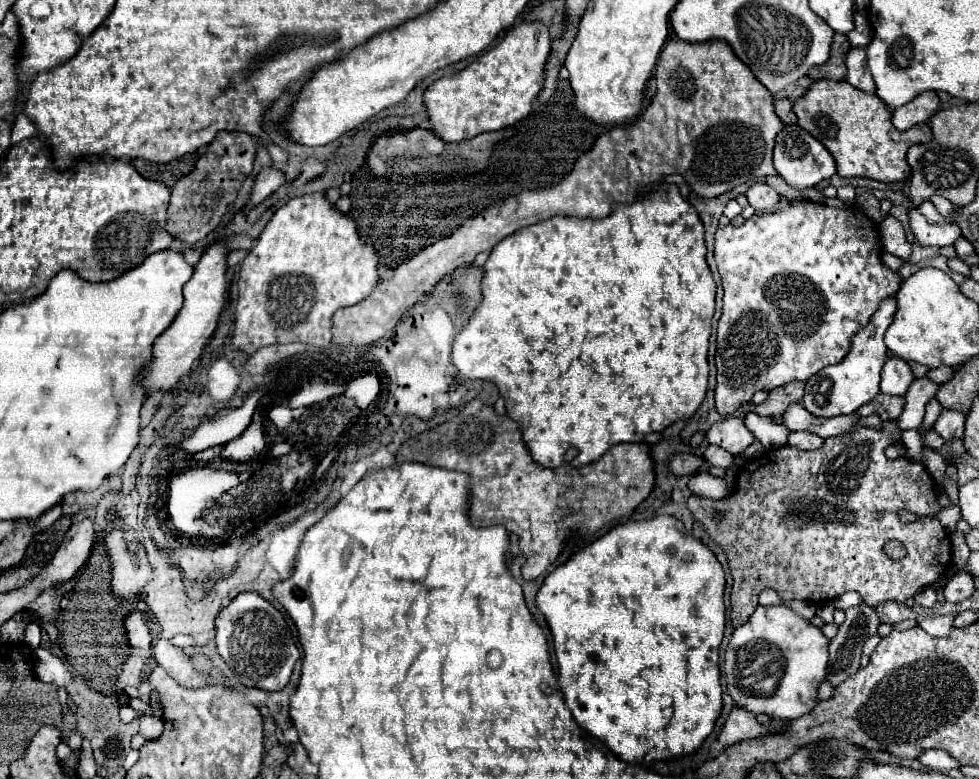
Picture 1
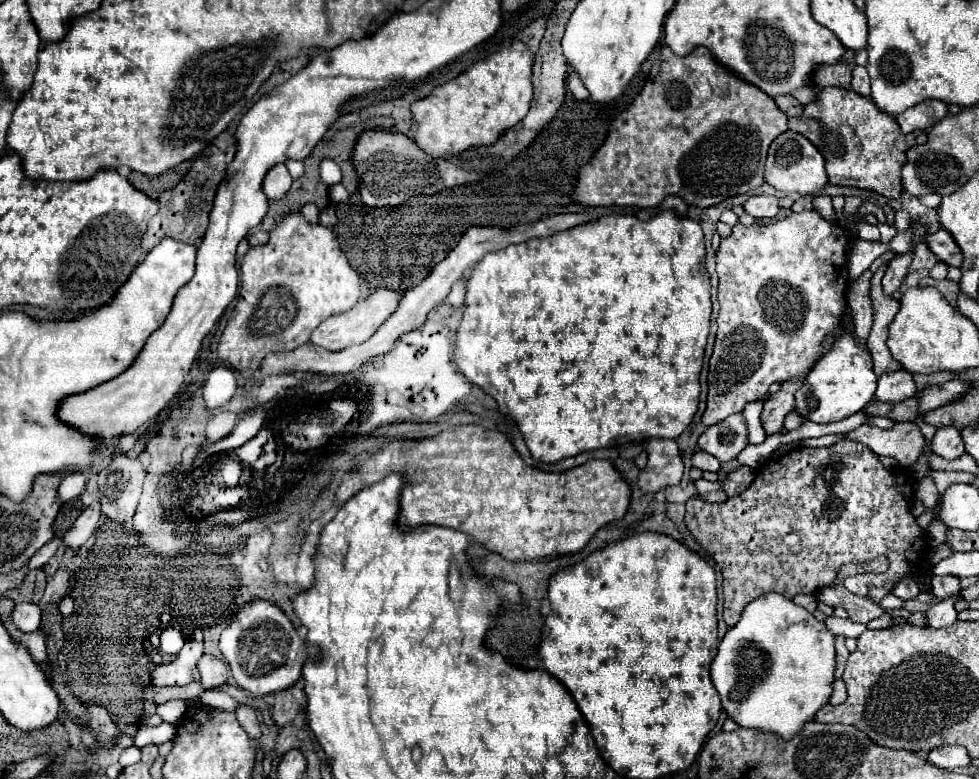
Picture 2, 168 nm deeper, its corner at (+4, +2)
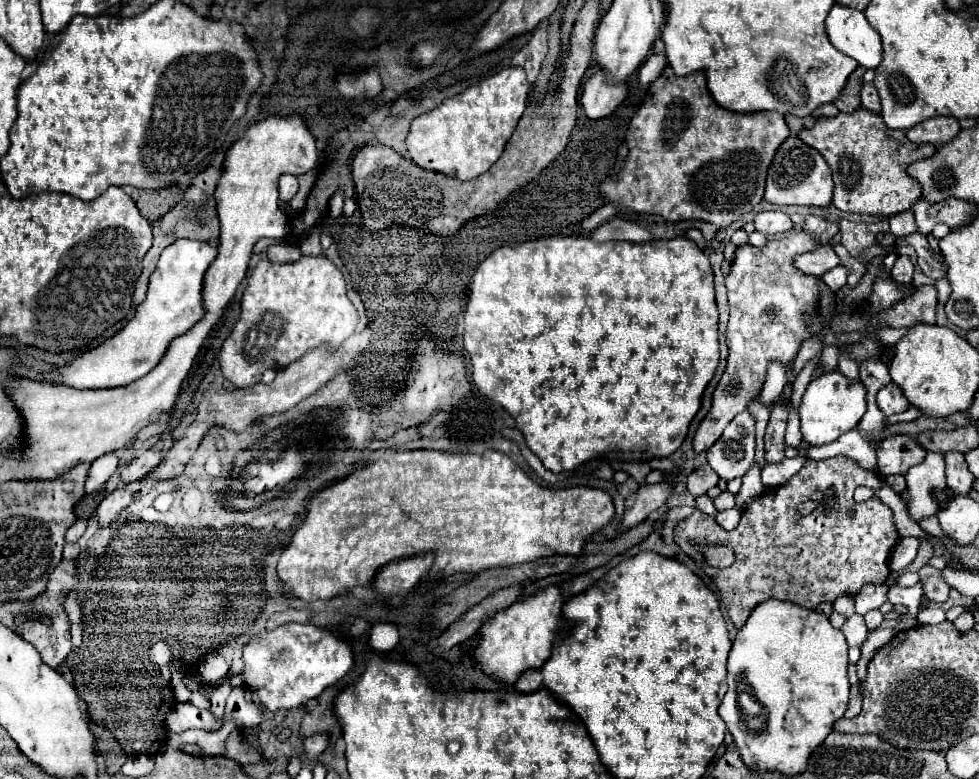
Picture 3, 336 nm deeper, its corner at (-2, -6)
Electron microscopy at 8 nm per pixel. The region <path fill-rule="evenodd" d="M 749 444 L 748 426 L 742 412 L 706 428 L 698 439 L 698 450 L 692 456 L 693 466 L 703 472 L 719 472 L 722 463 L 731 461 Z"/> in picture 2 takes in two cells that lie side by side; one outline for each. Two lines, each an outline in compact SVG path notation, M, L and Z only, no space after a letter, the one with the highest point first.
M742 412L706 428L698 439L698 448L726 463L738 457L749 444L748 426Z
M696 450L692 456L693 466L703 472L719 472L721 462L718 462L714 455L709 455L706 451Z

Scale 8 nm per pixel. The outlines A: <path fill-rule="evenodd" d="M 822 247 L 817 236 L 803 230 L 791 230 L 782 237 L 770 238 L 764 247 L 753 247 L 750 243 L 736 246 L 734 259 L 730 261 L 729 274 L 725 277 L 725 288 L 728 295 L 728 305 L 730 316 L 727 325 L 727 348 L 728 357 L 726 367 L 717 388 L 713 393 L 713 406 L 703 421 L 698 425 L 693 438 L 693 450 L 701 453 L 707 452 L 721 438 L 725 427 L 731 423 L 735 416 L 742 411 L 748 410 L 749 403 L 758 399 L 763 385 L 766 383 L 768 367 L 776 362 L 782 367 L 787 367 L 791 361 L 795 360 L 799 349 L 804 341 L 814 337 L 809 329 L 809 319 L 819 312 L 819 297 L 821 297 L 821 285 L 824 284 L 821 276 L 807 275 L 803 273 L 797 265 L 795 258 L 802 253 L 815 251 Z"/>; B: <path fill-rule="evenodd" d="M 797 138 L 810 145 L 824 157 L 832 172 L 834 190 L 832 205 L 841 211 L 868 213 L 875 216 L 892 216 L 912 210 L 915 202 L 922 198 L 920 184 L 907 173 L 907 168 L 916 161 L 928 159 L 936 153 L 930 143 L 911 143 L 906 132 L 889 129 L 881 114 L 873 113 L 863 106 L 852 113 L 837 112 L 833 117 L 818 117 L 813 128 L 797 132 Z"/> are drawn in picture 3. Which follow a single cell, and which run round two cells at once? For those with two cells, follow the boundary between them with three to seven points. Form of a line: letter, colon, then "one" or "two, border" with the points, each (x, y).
A: one
B: one

